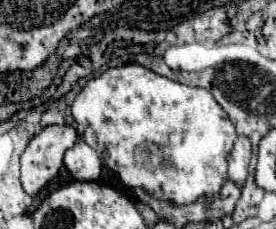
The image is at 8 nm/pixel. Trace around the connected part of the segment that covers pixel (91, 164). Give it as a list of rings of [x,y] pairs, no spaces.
[[[78,141],[70,151],[64,155],[64,165],[72,173],[76,181],[98,181],[102,163],[98,153],[88,147],[84,141]]]

